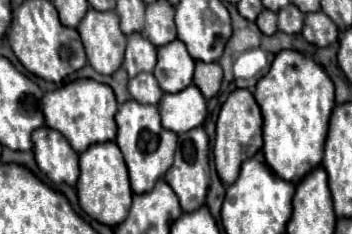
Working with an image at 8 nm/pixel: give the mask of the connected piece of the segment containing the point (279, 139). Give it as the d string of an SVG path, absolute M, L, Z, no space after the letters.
M280 51L276 59L272 61L270 71L258 81L254 97L262 109L264 117L264 147L262 153L266 157L268 167L280 177L290 183L302 181L314 167L320 167L326 131L328 131L328 119L334 109L334 85L326 71L314 63L310 57L298 53L298 51Z

